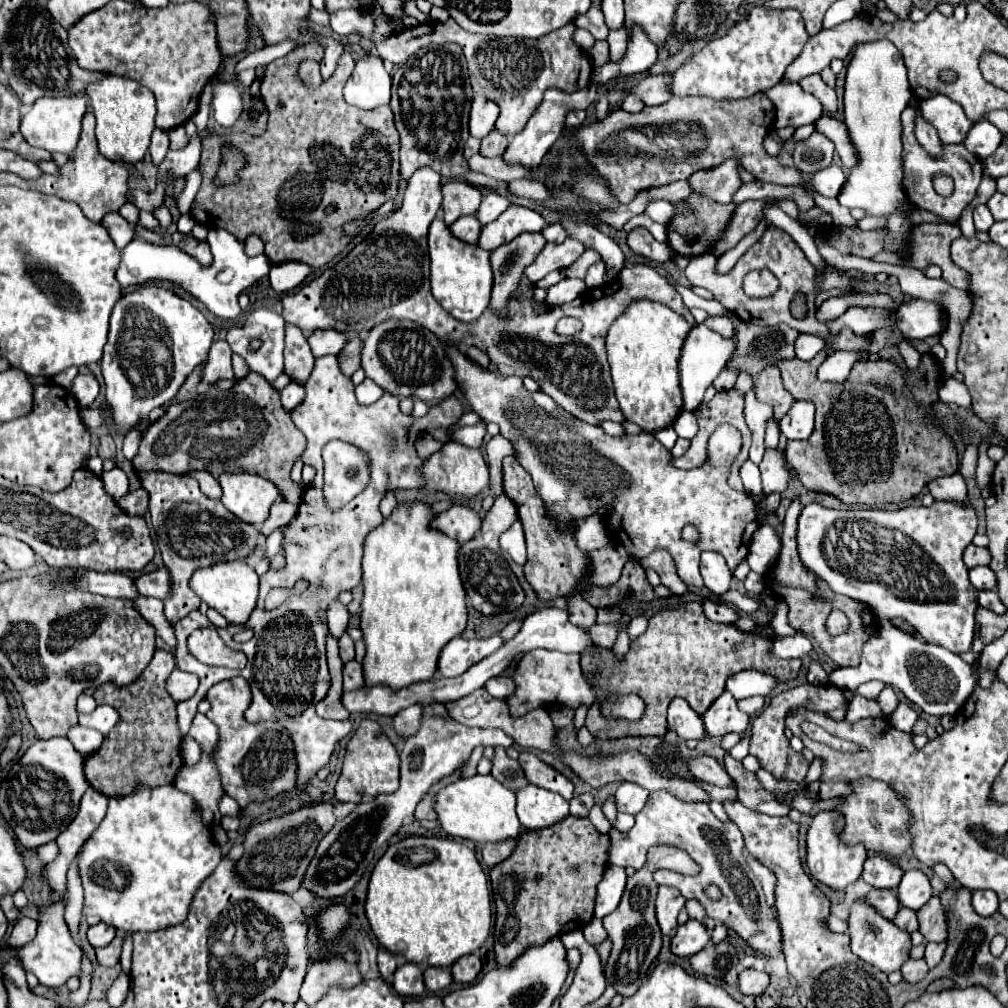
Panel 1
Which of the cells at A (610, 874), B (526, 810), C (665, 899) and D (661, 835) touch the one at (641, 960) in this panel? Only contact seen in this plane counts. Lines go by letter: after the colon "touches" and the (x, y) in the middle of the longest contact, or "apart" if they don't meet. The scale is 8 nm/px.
A: touches (619, 902)
B: apart
C: touches (655, 912)
D: touches (654, 879)

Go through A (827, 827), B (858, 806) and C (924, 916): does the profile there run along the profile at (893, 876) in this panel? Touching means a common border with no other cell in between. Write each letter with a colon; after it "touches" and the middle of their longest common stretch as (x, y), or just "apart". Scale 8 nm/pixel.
A: touches (863, 864)
B: touches (881, 855)
C: apart

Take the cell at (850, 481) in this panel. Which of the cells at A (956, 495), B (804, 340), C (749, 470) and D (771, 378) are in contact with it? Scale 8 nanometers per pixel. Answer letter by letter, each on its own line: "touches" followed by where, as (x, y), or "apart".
A: touches (940, 477)
B: touches (812, 357)
C: apart
D: touches (783, 384)

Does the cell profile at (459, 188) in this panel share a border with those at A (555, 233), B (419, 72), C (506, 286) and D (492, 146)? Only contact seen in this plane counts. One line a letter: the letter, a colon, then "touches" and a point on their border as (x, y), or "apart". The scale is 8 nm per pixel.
A: apart
B: touches (459, 178)
C: apart
D: apart

